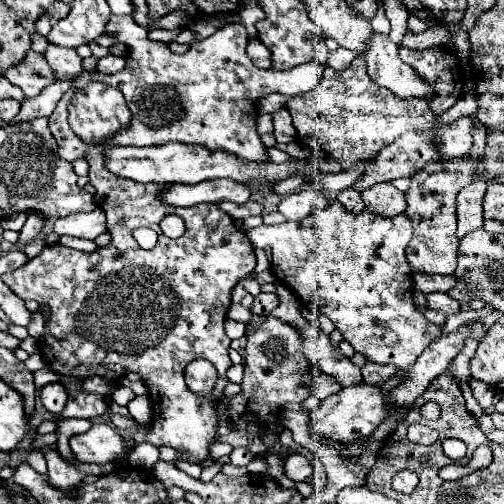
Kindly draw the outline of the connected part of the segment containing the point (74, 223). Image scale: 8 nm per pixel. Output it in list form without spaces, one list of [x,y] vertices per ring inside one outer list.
[[[96,208],[94,212],[58,218],[58,220],[54,222],[52,230],[54,230],[54,234],[58,234],[58,236],[70,234],[70,236],[76,236],[76,238],[94,240],[96,236],[108,232],[108,224],[106,224],[106,214],[104,214],[100,208]]]

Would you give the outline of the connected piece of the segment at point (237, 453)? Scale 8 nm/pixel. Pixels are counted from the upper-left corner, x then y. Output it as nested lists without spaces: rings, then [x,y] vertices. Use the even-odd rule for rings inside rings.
[[[234,448],[232,454],[228,456],[228,460],[238,467],[246,466],[252,458],[254,458],[254,454],[248,448]]]

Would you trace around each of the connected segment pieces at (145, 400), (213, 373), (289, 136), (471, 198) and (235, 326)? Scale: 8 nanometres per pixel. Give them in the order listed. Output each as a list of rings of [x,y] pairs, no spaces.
[[[144,394],[144,396],[136,396],[130,404],[128,404],[128,410],[132,414],[132,418],[150,430],[150,422],[152,422],[152,406],[150,406],[150,398]]]
[[[195,359],[186,366],[186,384],[198,396],[212,396],[218,373],[207,360]]]
[[[280,108],[278,112],[272,114],[274,118],[274,138],[278,142],[294,142],[296,138],[296,128],[292,126],[292,116],[286,108]]]
[[[486,180],[474,182],[462,188],[462,192],[458,194],[458,210],[456,210],[458,212],[458,230],[456,230],[458,240],[462,240],[466,232],[474,232],[474,228],[484,226],[484,218],[482,218],[484,194],[486,194]]]
[[[226,320],[226,324],[224,324],[224,328],[226,328],[226,334],[234,340],[234,338],[242,338],[244,334],[246,334],[246,330],[244,330],[244,324],[242,322],[236,322],[236,320]]]

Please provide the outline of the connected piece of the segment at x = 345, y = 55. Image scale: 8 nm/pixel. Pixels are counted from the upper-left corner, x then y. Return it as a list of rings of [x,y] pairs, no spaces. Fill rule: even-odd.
[[[338,48],[336,52],[330,52],[330,56],[328,56],[328,66],[332,68],[332,70],[344,70],[344,68],[348,68],[350,66],[350,62],[354,60],[358,56],[358,52],[350,52],[348,48]]]

